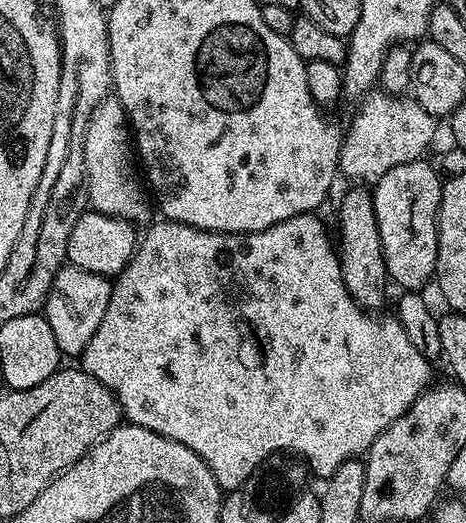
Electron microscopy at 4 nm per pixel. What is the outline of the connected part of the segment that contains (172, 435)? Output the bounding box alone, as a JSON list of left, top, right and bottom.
[80,212,431,491]

